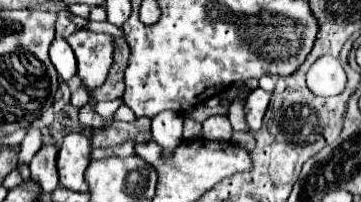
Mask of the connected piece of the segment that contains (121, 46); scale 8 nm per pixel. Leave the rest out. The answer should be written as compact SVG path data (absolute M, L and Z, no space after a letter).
M116 37L116 53L114 53L114 63L110 67L108 79L104 85L96 87L90 93L90 101L114 101L124 95L124 71L128 67L128 57L130 57L130 47L122 37Z

